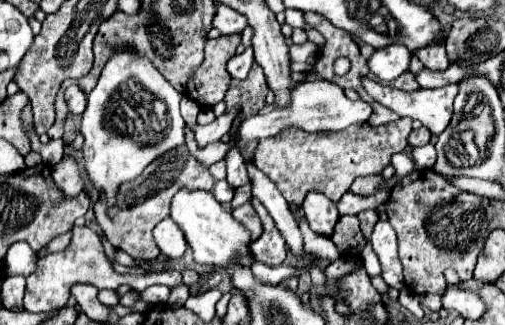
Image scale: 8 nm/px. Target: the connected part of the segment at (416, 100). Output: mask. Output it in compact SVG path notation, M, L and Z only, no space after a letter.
M361 77L361 85L363 89L381 105L389 107L391 111L395 111L401 117L411 117L421 121L431 133L439 135L443 133L443 129L449 125L451 113L453 113L453 99L459 93L457 85L447 85L447 87L439 87L439 89L417 89L417 91L401 91L401 89L393 89L389 85L383 85L379 81L373 81L369 77Z

